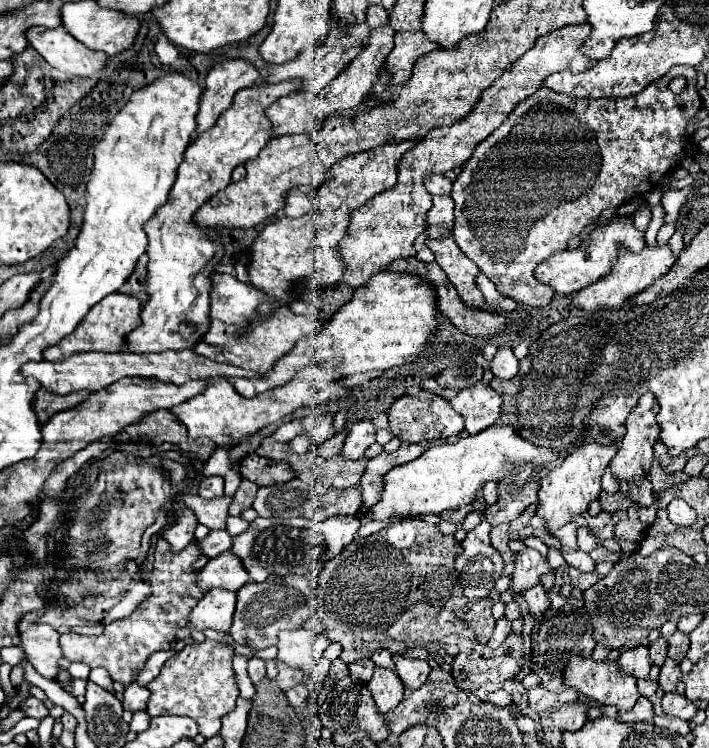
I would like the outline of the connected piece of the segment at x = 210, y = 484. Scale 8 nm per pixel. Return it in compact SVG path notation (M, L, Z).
M220 476L205 477L199 483L199 495L201 497L221 497L224 494L224 480Z

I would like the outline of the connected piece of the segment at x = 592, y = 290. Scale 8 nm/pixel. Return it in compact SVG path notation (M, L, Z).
M645 245L645 249L639 253L631 253L629 249L621 247L617 263L613 265L611 273L599 281L595 281L593 285L581 289L579 293L573 293L573 305L581 307L585 311L597 311L597 309L605 309L605 307L617 309L623 305L625 299L647 289L655 281L655 277L665 275L675 261L677 261L677 255L671 251L669 245L655 245L655 247Z

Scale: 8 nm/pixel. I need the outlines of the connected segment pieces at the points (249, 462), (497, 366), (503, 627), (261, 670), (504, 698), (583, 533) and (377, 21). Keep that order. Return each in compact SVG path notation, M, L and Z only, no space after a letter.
M249 453L239 461L239 473L243 479L249 479L259 487L277 485L295 477L289 465L269 461L265 457L259 457L257 453Z
M501 347L493 361L491 361L491 371L495 377L499 379L511 379L515 373L517 373L517 357L513 355L513 349L511 347Z
M501 617L499 621L497 621L497 625L495 625L495 631L493 631L493 637L489 639L489 647L491 649L497 649L503 641L505 641L505 637L509 635L509 631L511 631L511 621L507 619L507 617Z
M253 657L253 659L249 661L249 677L251 677L253 683L259 683L259 681L265 677L265 661Z
M500 689L489 694L487 701L500 707L506 707L512 703L512 697L507 691Z
M579 527L577 529L577 547L581 547L583 551L591 551L591 549L595 549L597 547L597 537L595 535L591 535L589 533L589 529L587 527Z
M369 7L367 9L367 17L365 23L373 29L373 27L381 27L385 23L389 23L389 13L383 7Z

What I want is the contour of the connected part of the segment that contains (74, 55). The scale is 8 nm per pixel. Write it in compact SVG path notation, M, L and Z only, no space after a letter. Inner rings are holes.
M31 27L27 29L25 37L29 39L29 45L37 49L49 65L77 77L91 77L107 61L105 53L87 49L83 43L75 41L75 37L71 37L63 27Z

